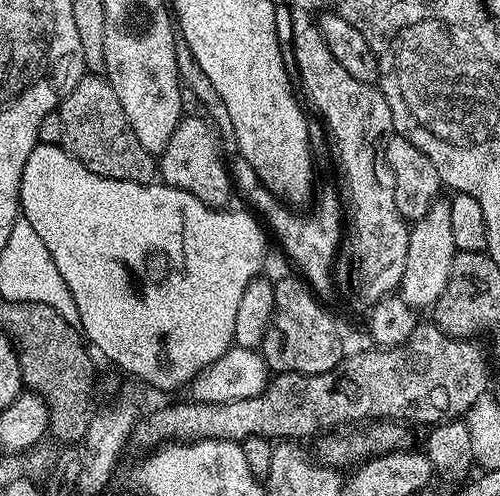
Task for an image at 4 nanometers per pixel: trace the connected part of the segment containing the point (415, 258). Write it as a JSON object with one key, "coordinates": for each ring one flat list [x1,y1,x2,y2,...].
{"coordinates":[[442,197,435,198,430,208,419,219,413,220,408,237,408,261,404,261,404,273,400,284,400,294,408,306,421,309,433,308,434,302,448,283,448,273,456,248,452,241,452,215,449,202]]}

